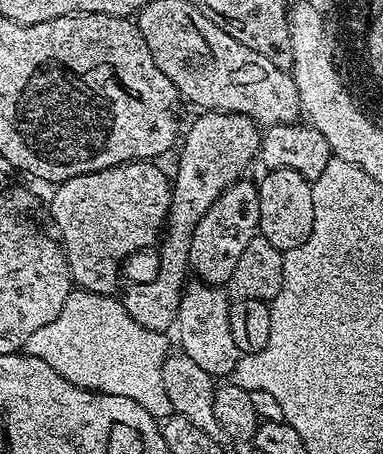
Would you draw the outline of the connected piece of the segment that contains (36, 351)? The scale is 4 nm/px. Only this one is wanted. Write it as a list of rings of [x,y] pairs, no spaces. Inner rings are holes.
[[[75,287],[65,299],[57,319],[33,331],[25,349],[30,356],[49,363],[59,377],[64,377],[78,389],[125,395],[125,399],[141,403],[151,417],[162,419],[171,413],[169,395],[165,395],[161,383],[161,371],[169,348],[159,339],[158,332],[139,326],[114,296]]]

